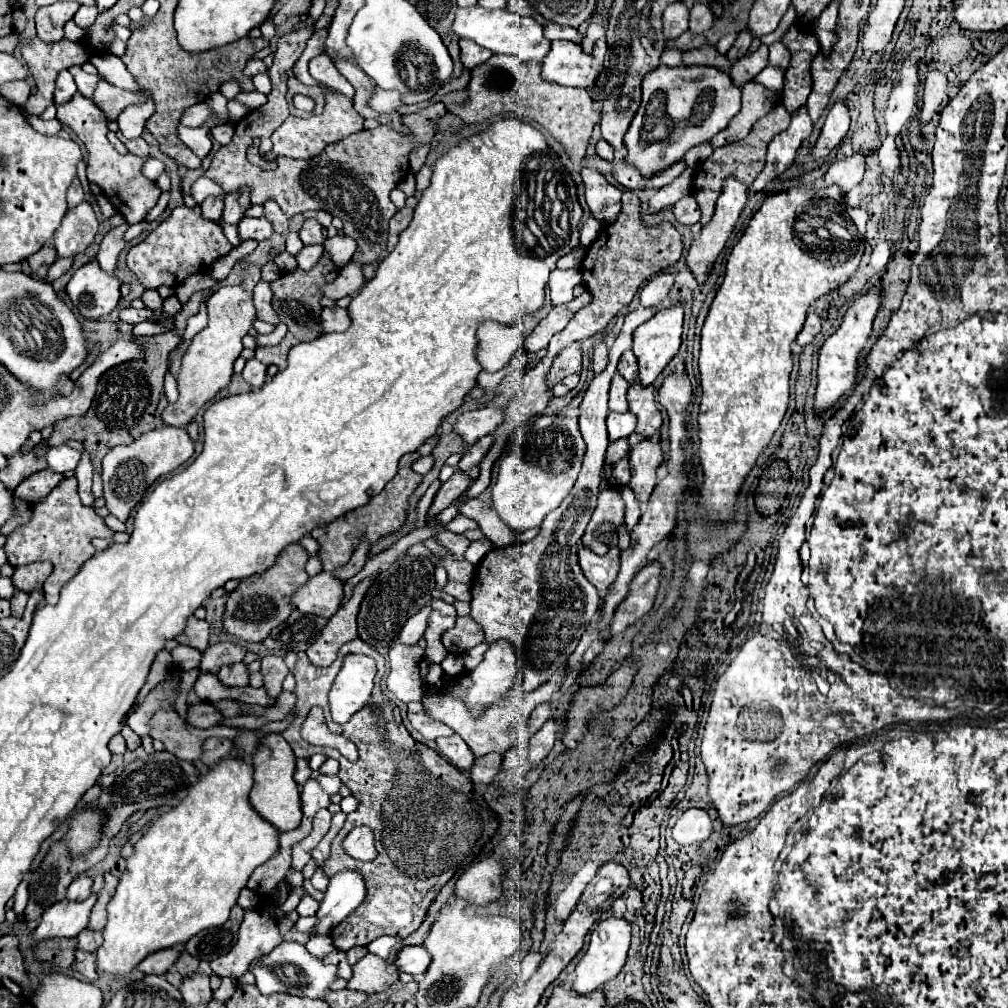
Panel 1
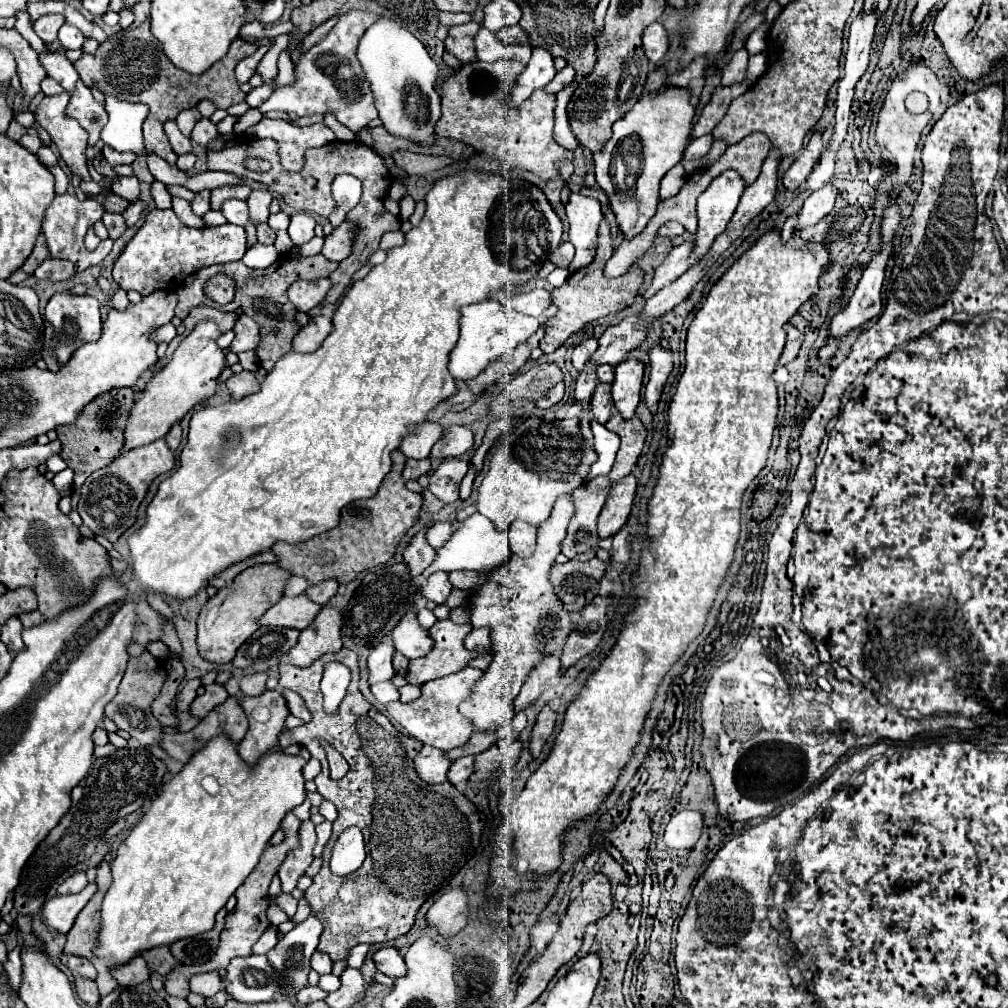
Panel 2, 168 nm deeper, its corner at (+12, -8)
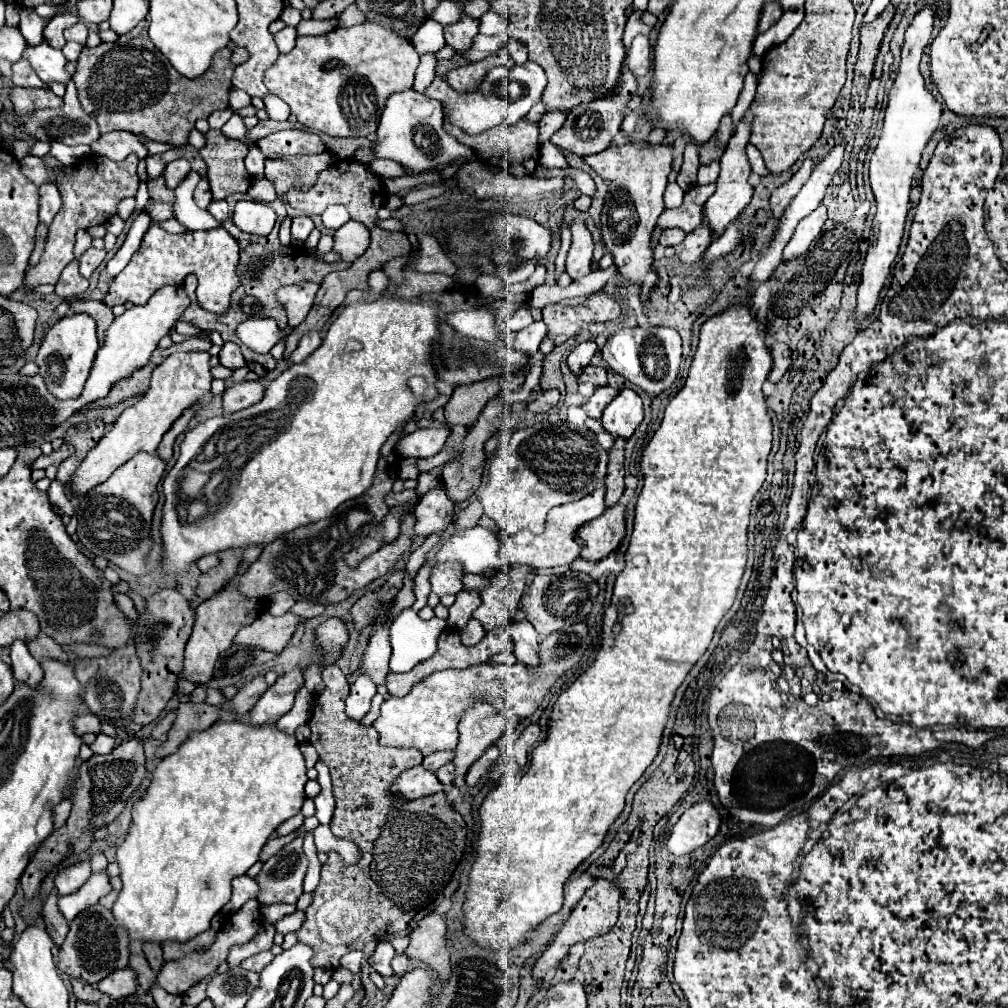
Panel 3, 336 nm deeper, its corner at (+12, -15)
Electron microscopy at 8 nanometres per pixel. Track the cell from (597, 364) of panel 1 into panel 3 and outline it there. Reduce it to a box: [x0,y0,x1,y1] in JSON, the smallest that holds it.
[568,340,598,376]

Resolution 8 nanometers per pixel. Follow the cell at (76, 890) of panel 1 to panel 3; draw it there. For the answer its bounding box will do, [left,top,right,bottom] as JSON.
[54,860,90,896]

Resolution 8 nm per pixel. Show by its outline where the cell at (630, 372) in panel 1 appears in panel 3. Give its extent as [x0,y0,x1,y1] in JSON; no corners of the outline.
[578,364,606,386]

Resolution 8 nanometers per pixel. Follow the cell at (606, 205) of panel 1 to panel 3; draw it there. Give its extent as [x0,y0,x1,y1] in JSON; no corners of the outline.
[566,220,594,280]

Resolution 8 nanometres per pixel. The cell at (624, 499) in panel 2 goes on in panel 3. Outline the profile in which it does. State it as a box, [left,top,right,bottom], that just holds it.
[578,504,626,562]

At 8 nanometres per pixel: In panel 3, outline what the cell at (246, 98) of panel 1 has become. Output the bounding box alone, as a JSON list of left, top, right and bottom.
[264,22,418,138]

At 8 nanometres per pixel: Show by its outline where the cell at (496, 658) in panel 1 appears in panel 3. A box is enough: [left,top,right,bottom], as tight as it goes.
[460,618,484,646]

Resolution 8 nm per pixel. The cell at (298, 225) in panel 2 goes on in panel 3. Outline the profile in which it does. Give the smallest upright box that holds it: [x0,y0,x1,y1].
[292,216,314,242]

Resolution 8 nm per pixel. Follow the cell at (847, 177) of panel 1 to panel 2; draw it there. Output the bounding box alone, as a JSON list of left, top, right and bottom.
[796,183,838,229]

